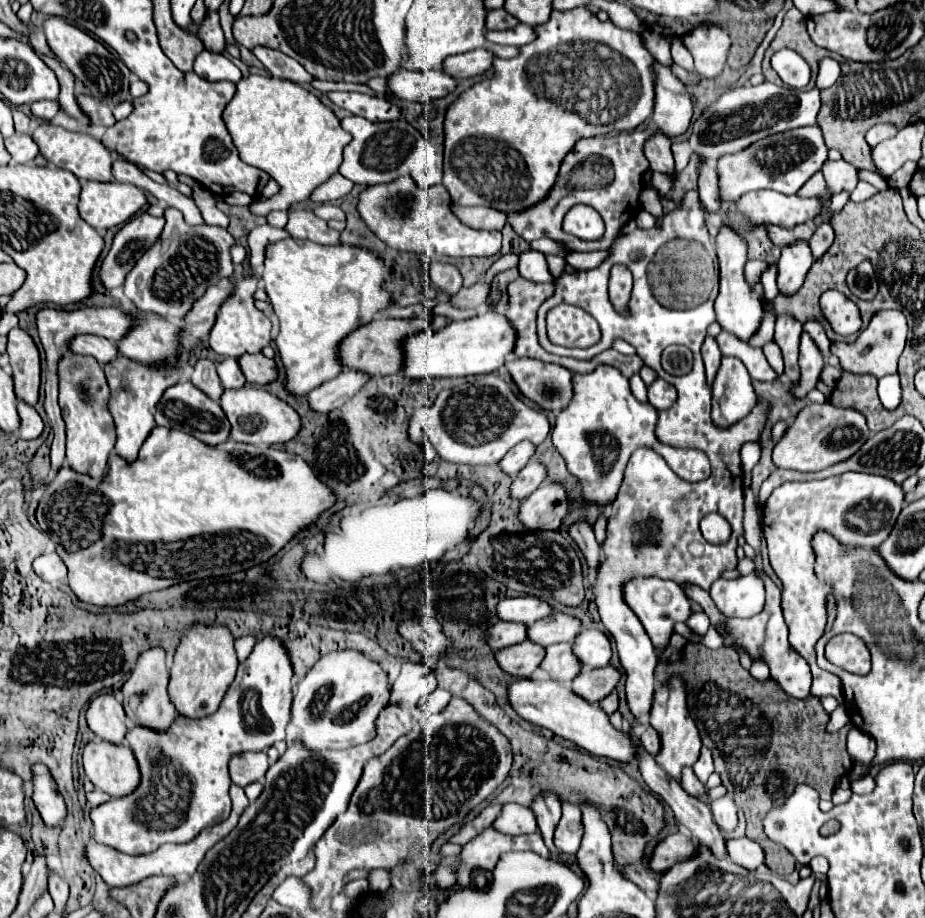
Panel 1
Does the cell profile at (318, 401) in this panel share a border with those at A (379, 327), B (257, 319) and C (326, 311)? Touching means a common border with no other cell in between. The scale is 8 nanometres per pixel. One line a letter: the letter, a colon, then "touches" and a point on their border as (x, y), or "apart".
A: touches (357, 370)
B: apart
C: touches (312, 389)

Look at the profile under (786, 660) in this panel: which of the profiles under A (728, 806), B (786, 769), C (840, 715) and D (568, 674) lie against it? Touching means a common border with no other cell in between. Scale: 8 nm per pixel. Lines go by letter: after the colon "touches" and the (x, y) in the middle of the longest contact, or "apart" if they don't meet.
A: apart
B: touches (786, 692)
C: apart
D: apart

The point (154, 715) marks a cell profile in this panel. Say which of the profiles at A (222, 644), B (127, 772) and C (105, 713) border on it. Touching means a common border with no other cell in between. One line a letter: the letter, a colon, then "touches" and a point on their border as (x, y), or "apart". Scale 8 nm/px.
A: touches (167, 687)
B: apart
C: touches (125, 713)

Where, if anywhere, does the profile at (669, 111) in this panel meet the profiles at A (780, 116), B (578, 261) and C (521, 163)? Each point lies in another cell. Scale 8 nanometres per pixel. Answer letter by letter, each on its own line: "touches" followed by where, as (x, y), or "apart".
A: touches (687, 127)
B: apart
C: touches (653, 90)

